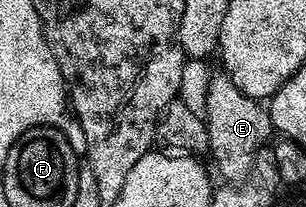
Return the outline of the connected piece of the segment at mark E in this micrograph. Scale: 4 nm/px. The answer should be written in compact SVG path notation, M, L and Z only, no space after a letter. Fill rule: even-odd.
M215 72L211 75L209 96L205 121L211 148L210 157L215 157L215 166L219 174L231 184L238 184L248 178L259 151L268 145L267 137L273 134L270 113L262 101L248 96L233 84L233 80L225 72Z

